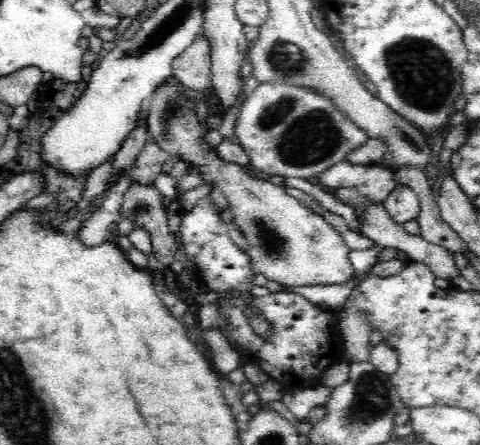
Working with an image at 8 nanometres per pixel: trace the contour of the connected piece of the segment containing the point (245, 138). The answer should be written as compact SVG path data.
M280 82L262 83L254 89L239 107L234 126L235 137L249 157L249 168L272 180L285 177L308 179L326 171L335 163L345 160L345 155L364 143L369 137L351 119L331 102L327 95L308 88Z

